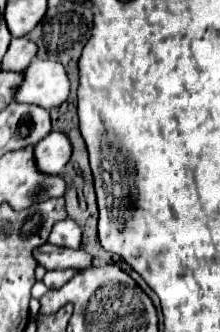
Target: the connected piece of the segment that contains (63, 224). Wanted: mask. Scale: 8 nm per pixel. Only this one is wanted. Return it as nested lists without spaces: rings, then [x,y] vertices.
[[[66,218],[66,220],[60,220],[54,224],[48,242],[54,246],[62,246],[62,248],[80,248],[80,238],[82,238],[82,232],[80,232],[78,224],[74,220]]]

